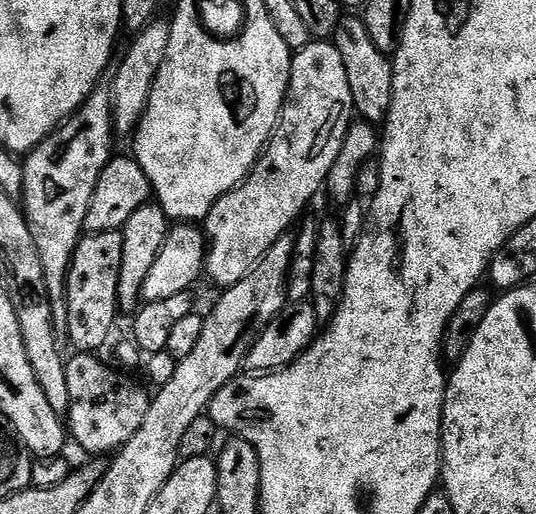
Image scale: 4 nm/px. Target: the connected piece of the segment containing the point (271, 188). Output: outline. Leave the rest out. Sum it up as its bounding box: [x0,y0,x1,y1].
[203,41,354,289]

